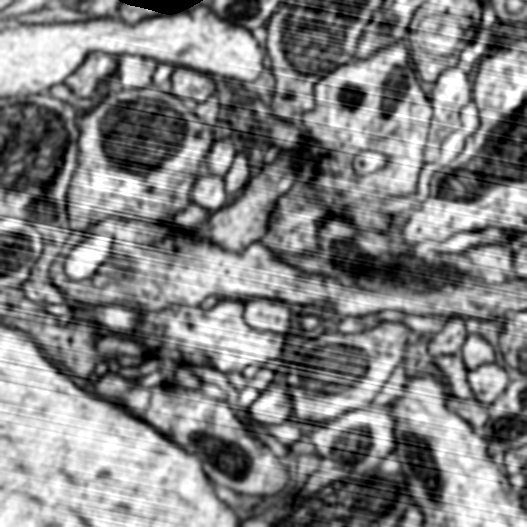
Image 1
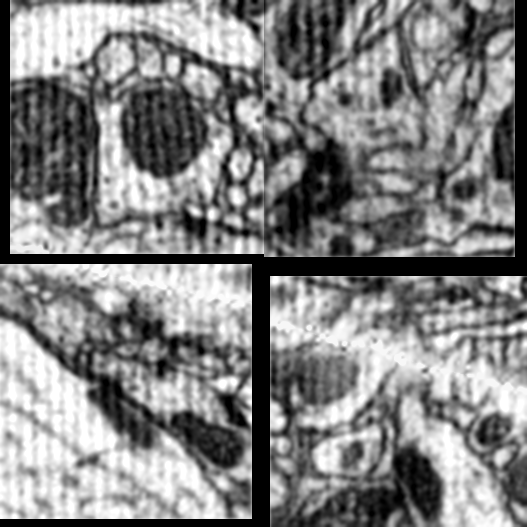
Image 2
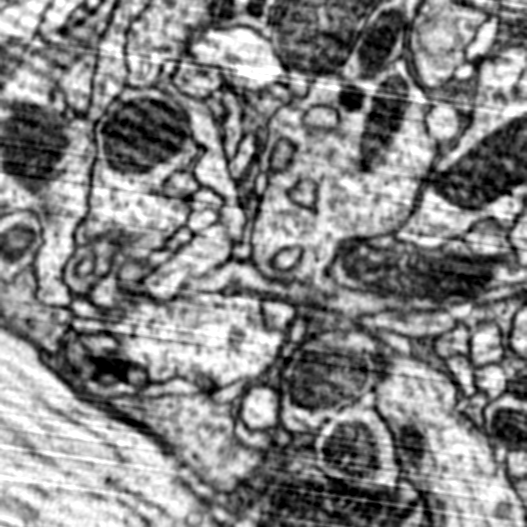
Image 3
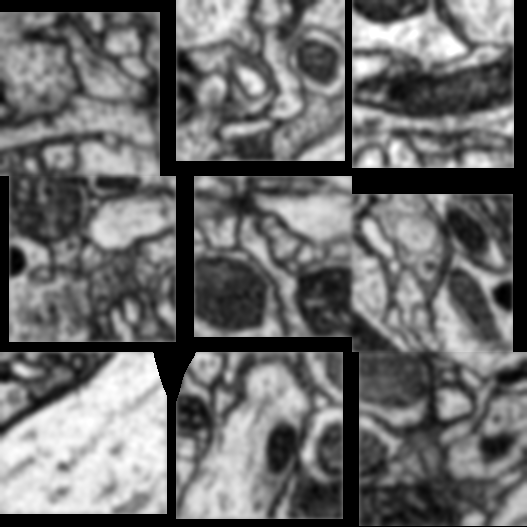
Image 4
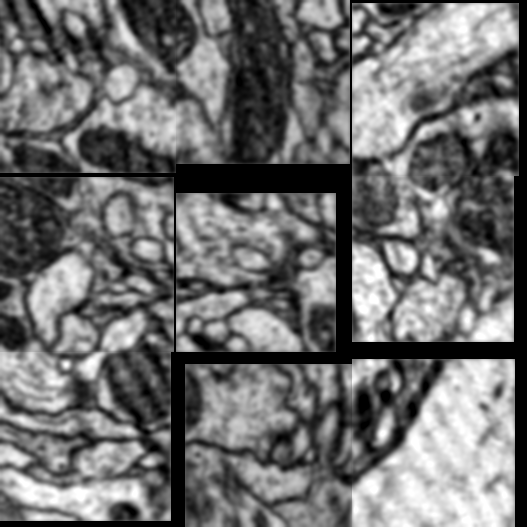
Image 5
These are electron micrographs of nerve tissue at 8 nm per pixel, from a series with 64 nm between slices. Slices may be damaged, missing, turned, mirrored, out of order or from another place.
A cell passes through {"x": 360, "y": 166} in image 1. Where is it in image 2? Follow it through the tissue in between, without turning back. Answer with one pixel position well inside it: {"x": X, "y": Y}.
{"x": 441, "y": 100}

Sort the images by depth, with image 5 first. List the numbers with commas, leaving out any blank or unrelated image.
5, 3, 4, 1, 2

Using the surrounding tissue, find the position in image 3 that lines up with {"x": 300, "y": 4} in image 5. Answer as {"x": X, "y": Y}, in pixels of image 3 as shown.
{"x": 499, "y": 324}

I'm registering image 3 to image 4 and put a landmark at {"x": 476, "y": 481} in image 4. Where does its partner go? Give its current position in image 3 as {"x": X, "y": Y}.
{"x": 245, "y": 492}

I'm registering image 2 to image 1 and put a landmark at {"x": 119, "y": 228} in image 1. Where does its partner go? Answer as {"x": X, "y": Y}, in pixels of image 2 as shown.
{"x": 147, "y": 231}

